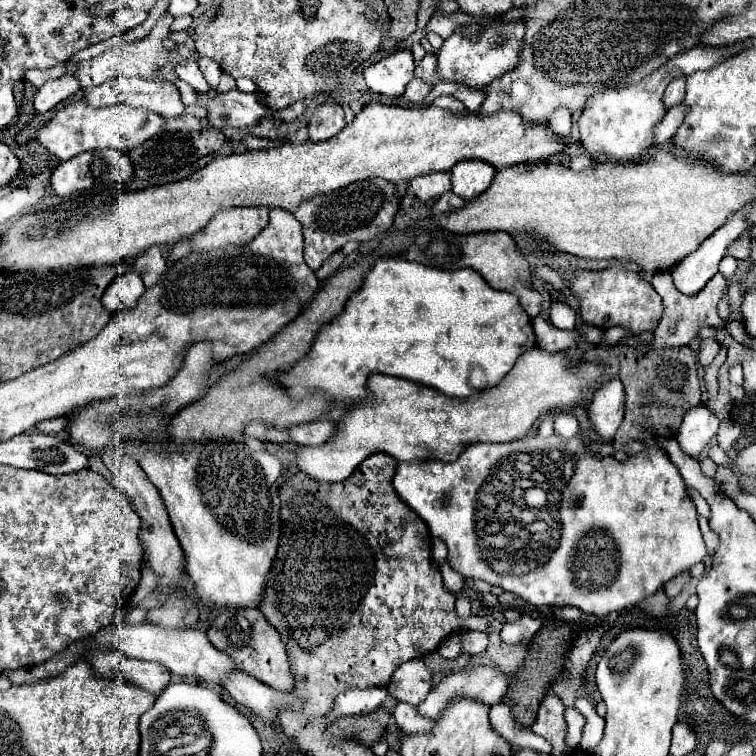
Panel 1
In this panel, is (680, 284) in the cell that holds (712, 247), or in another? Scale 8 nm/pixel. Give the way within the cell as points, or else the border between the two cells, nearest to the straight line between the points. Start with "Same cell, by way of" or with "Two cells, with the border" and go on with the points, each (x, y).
Same cell, by way of (692, 266)

